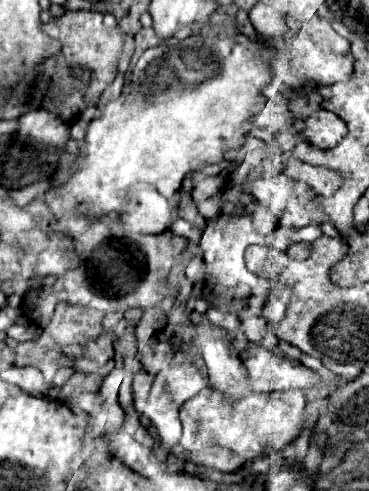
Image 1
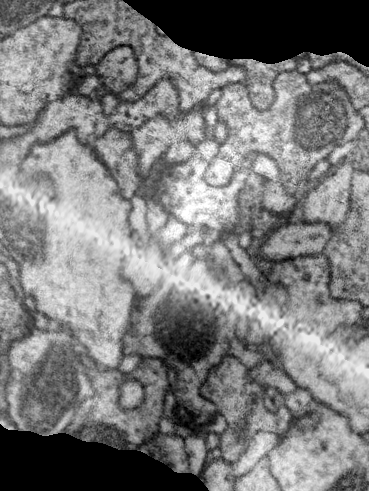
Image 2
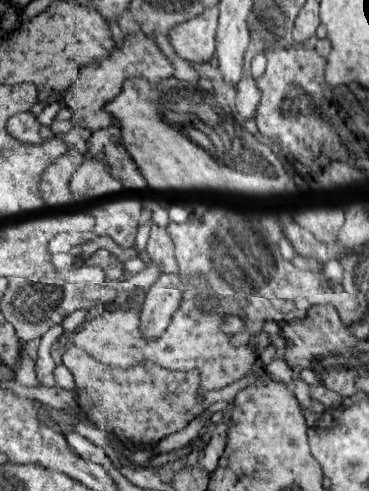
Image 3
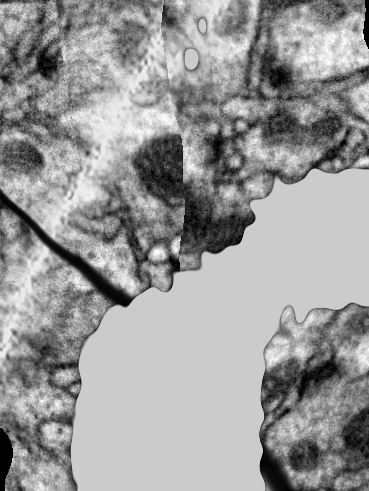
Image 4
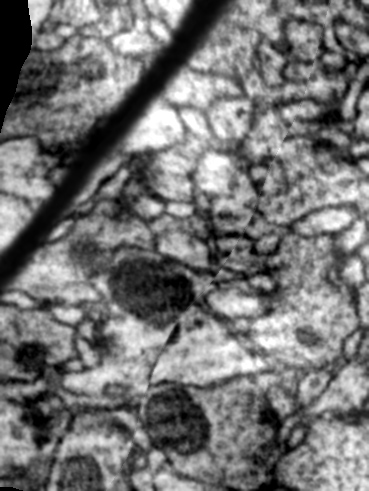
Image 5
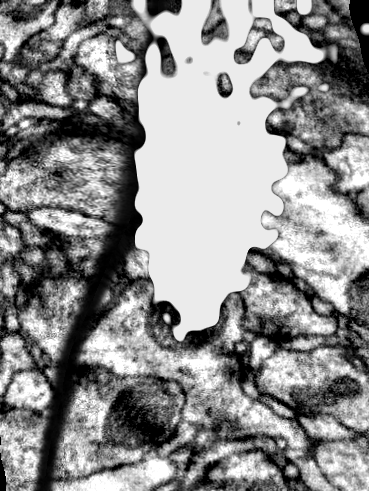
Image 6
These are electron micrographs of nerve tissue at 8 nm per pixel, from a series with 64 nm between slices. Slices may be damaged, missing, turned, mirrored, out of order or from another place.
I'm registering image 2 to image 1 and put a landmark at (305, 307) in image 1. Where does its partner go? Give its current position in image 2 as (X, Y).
(280, 143)

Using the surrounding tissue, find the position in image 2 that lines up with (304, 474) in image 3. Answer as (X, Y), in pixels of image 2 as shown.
(367, 418)

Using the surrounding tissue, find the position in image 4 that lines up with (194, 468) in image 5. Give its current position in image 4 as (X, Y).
(121, 7)

